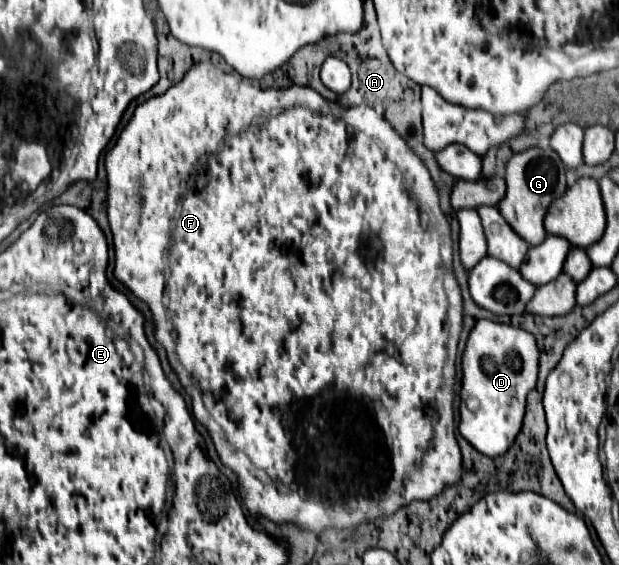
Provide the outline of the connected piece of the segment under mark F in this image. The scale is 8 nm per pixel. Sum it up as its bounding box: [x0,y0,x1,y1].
[105,62,463,534]

